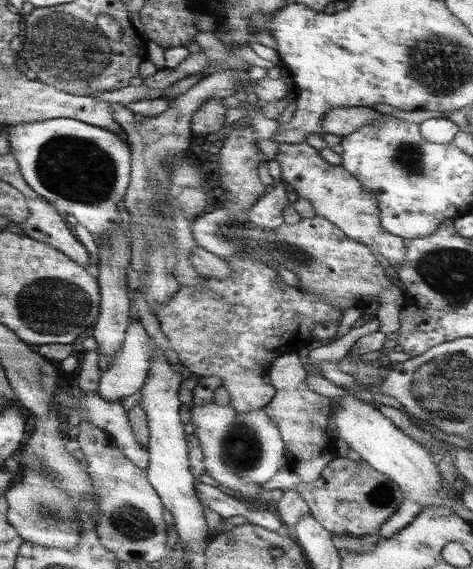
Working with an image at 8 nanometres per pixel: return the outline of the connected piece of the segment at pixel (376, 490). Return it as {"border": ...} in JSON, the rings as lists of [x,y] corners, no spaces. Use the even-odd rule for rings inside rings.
{"border":[[[337,455],[324,468],[318,480],[310,483],[300,482],[300,478],[287,465],[282,467],[268,483],[264,483],[262,488],[264,490],[274,490],[274,488],[282,491],[296,490],[308,504],[312,518],[315,518],[318,524],[329,530],[332,535],[357,538],[362,538],[366,534],[375,534],[380,526],[396,512],[404,497],[400,488],[390,478],[375,471],[363,460],[354,462]]]}

